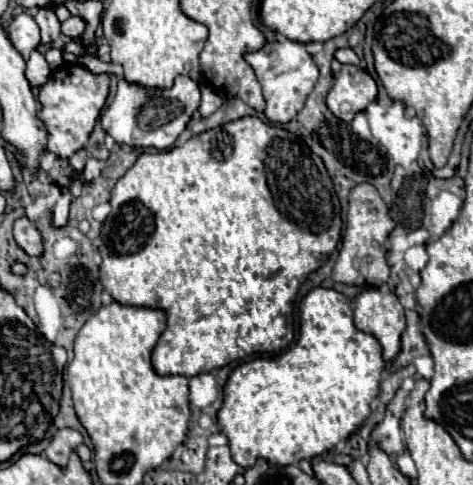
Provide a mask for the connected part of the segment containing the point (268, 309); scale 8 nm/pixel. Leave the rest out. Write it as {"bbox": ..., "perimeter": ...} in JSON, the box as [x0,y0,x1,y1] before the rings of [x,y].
{"bbox":[100,117,340,377],"perimeter":[[[242,117],[230,121],[222,127],[204,131],[184,145],[160,153],[142,153],[136,163],[118,179],[110,197],[110,215],[102,225],[102,263],[100,263],[100,281],[102,287],[110,293],[120,305],[132,307],[152,307],[160,309],[166,315],[166,329],[160,335],[152,351],[152,367],[158,375],[184,375],[194,377],[200,373],[210,373],[216,367],[224,367],[232,361],[244,359],[252,353],[274,353],[286,349],[294,341],[294,319],[292,305],[298,293],[298,287],[306,277],[316,271],[336,249],[340,241],[340,203],[334,193],[334,185],[326,173],[326,167],[318,155],[314,155],[302,139],[292,135],[282,127],[268,125],[258,117]]]}

